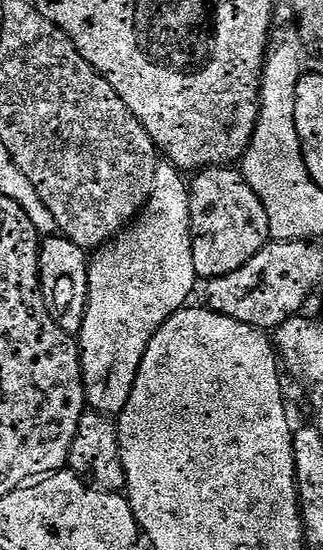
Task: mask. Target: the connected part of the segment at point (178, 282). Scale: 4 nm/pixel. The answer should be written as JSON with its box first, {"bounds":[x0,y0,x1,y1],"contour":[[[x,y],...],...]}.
{"bounds":[80,161,198,417],"contour":[[[169,161],[159,162],[156,169],[156,181],[152,185],[152,193],[150,200],[146,202],[146,206],[138,212],[136,218],[129,225],[122,228],[109,243],[102,244],[93,252],[90,264],[90,292],[88,293],[88,305],[86,306],[86,316],[84,317],[84,325],[80,332],[80,350],[82,353],[82,377],[86,381],[86,402],[93,410],[99,413],[105,413],[111,417],[117,416],[126,407],[128,397],[134,388],[134,382],[138,376],[138,370],[142,364],[144,353],[148,349],[148,345],[152,341],[152,337],[164,325],[164,321],[168,321],[168,317],[172,317],[183,307],[191,302],[190,294],[194,291],[194,283],[198,279],[196,273],[196,265],[194,264],[194,254],[192,253],[192,233],[190,232],[190,189],[187,180],[184,178],[183,172],[175,167]]]}

